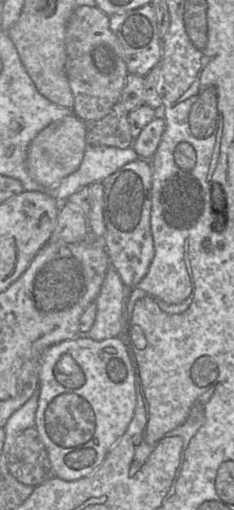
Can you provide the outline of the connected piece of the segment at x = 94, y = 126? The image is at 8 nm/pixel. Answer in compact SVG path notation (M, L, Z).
M121 103L115 104L103 118L87 123L88 145L131 148L134 137L128 122L128 112Z

